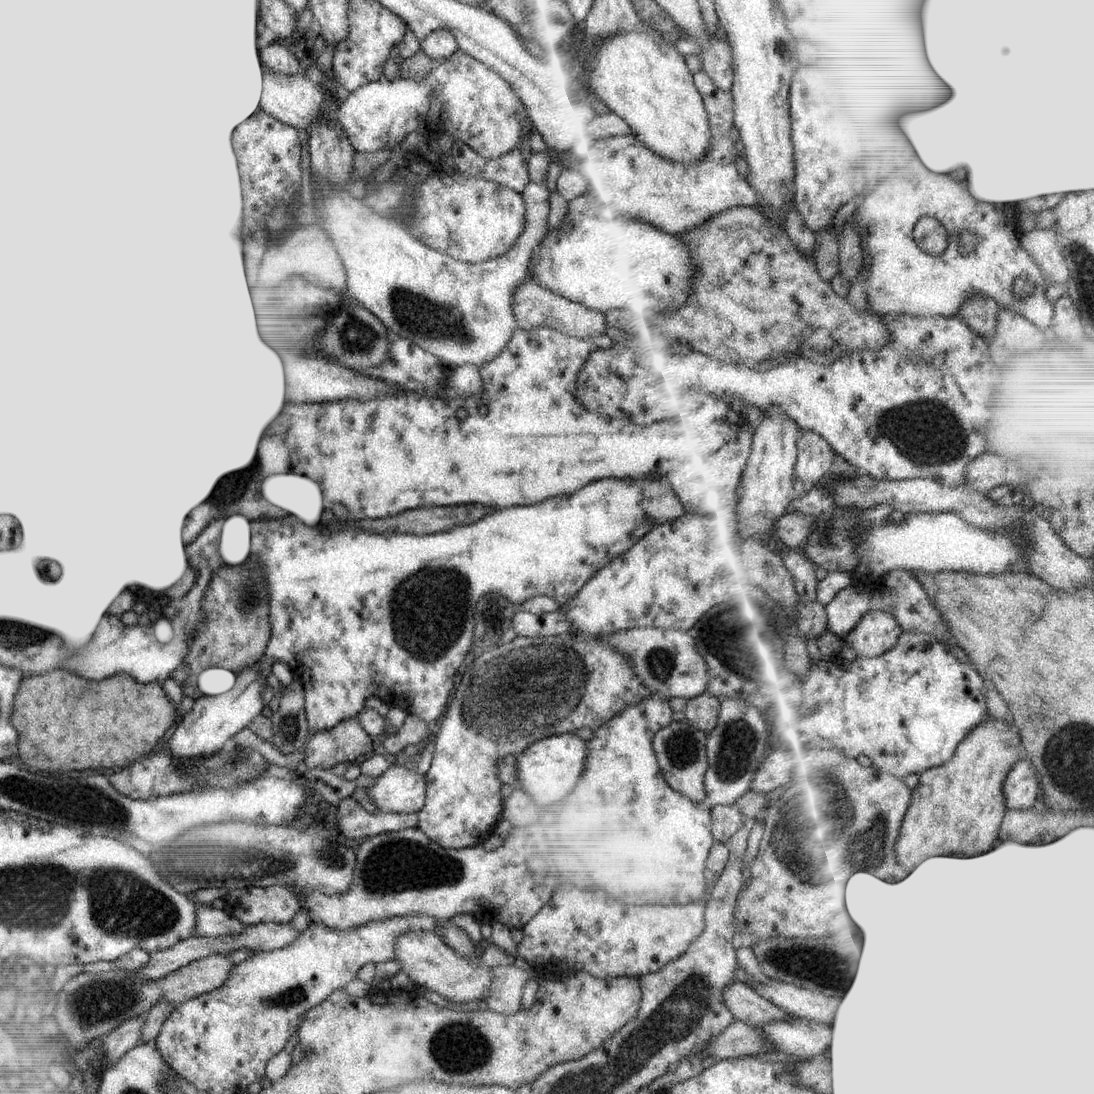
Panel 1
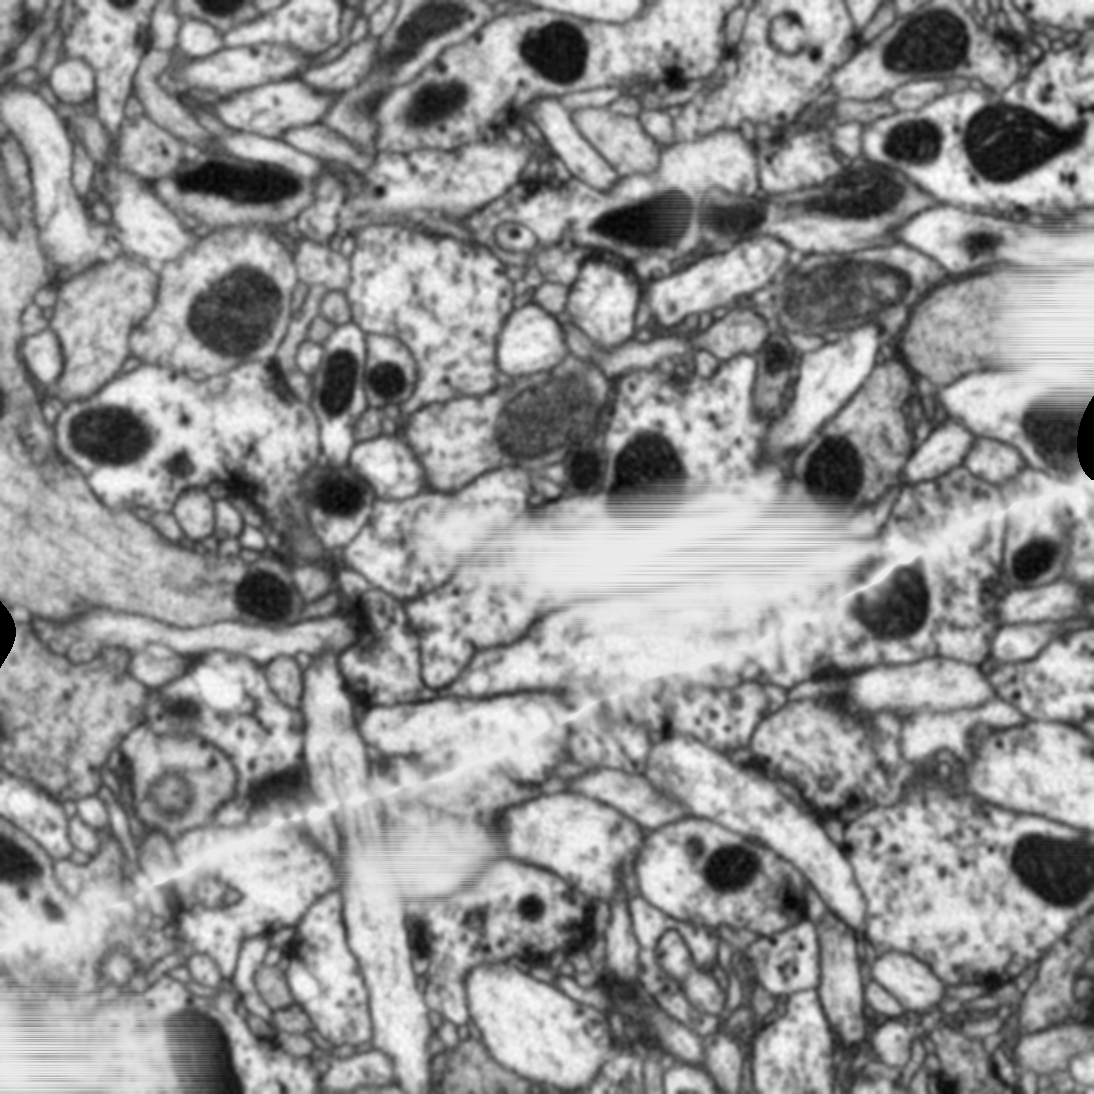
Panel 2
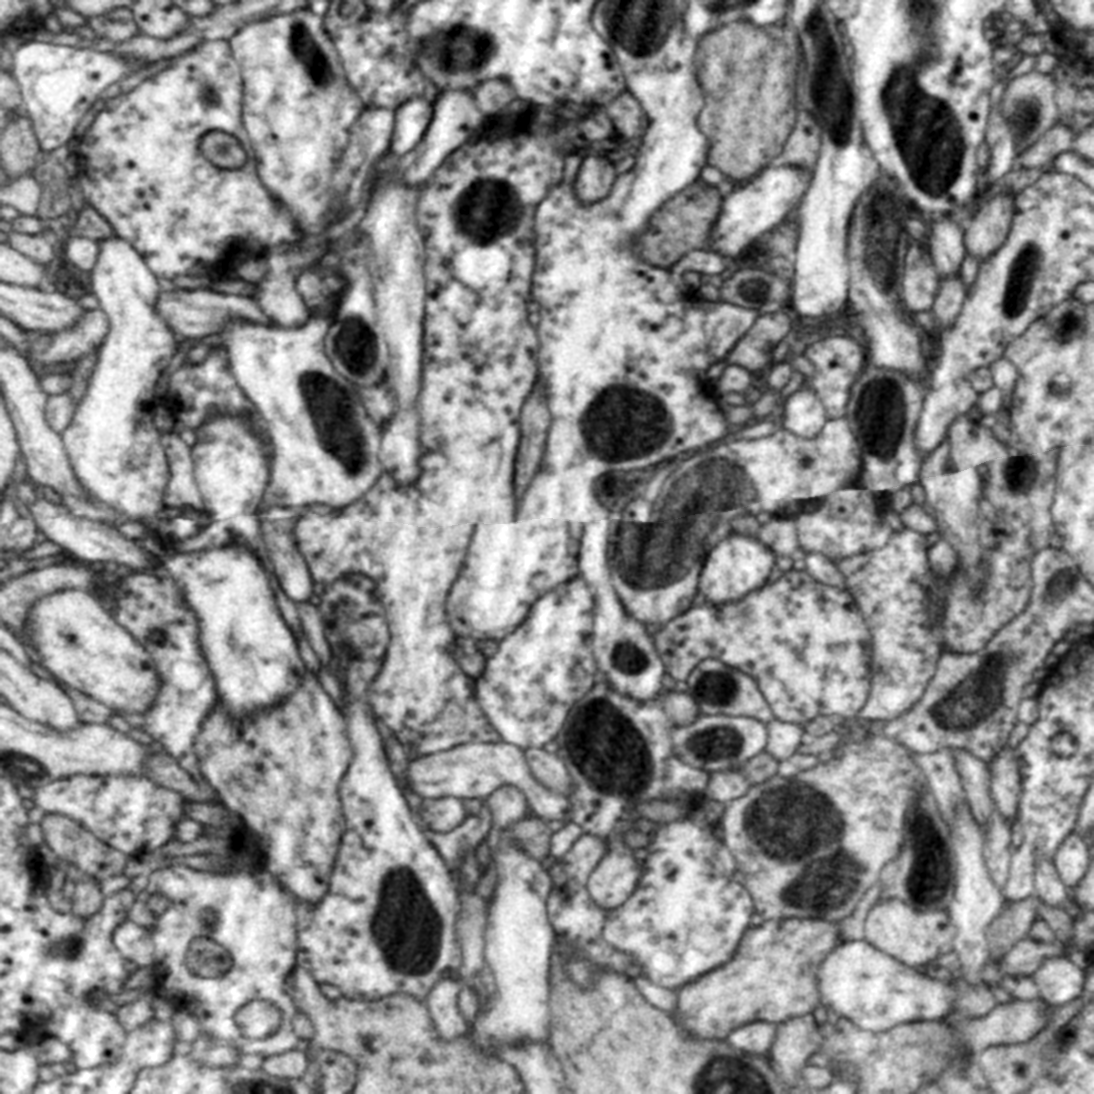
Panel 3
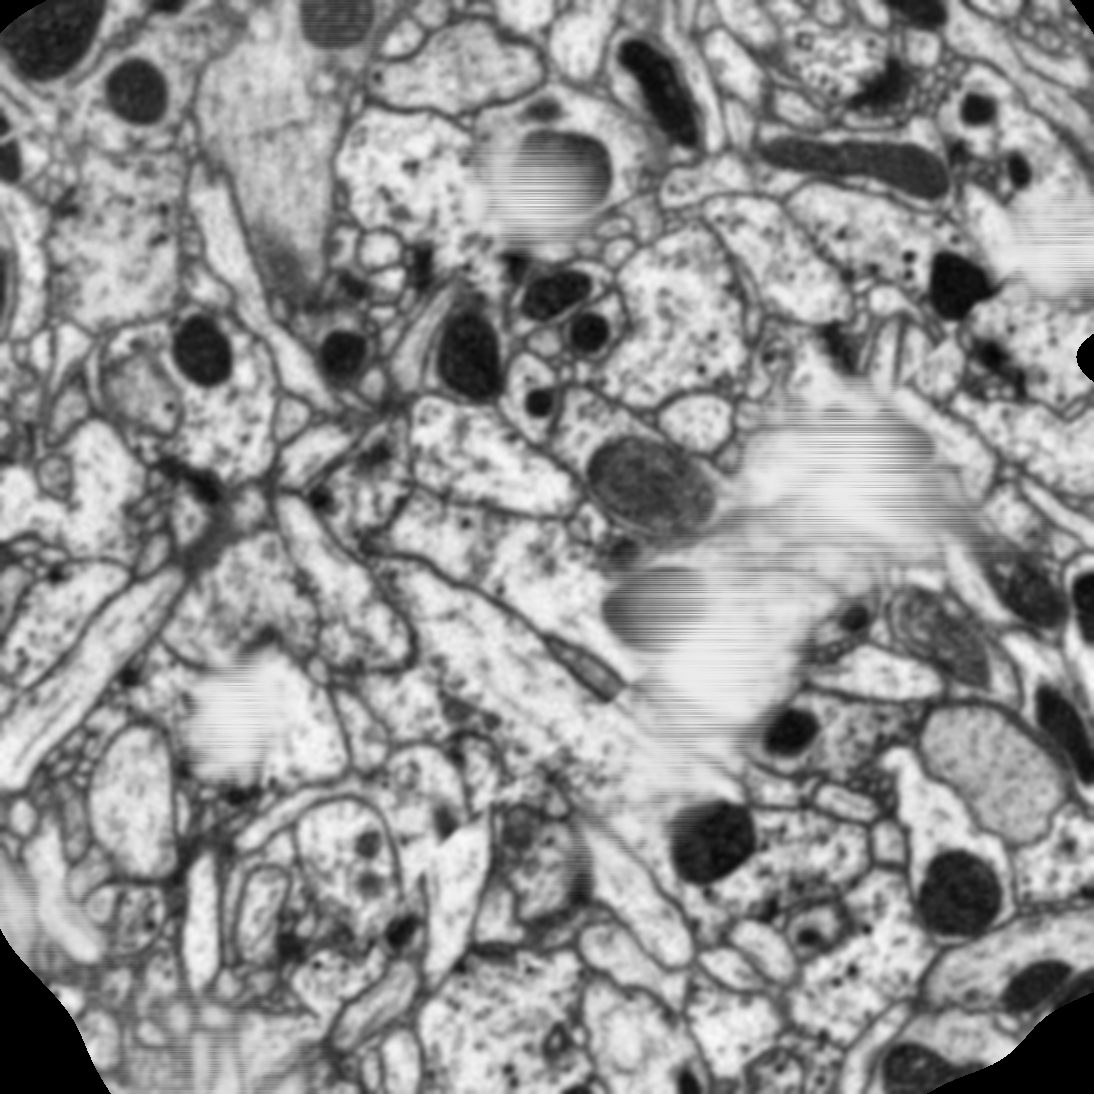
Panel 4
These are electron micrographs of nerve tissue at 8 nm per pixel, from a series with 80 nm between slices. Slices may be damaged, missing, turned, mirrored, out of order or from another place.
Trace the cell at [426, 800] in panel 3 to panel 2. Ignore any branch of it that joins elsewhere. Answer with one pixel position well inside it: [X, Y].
[286, 677]

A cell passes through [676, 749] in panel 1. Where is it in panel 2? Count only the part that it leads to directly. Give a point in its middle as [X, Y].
[391, 378]

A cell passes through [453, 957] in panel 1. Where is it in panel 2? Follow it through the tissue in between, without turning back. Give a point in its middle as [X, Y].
[622, 139]

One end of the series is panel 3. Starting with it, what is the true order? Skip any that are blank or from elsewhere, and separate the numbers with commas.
3, 1, 4, 2

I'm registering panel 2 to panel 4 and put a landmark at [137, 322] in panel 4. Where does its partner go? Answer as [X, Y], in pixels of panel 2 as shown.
[117, 744]

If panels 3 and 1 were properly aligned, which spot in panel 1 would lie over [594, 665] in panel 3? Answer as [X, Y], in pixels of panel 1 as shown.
[664, 629]

